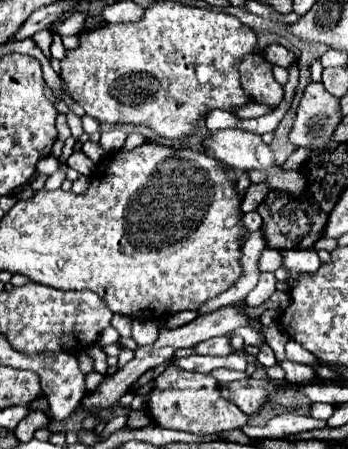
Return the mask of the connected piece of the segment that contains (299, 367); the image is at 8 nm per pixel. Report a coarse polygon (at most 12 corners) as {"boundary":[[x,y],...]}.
{"boundary":[[282,361],[282,369],[290,383],[320,381],[312,367]]}

